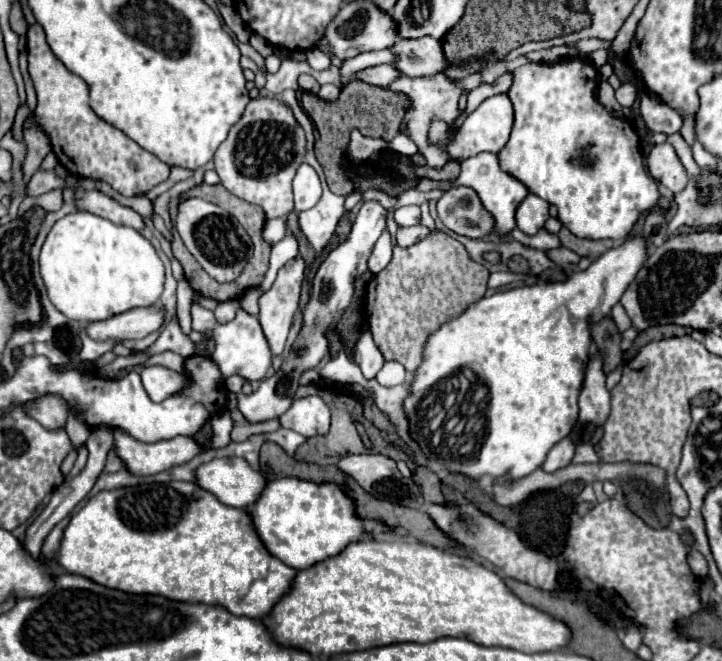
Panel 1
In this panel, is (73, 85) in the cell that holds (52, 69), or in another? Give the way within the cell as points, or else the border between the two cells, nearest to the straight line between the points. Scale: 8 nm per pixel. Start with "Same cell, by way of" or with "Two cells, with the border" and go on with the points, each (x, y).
Same cell, by way of (62, 79)

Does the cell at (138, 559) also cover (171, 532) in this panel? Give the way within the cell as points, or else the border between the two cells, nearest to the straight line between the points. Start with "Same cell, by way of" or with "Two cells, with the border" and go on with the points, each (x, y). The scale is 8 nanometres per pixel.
Same cell, by way of (144, 557)

